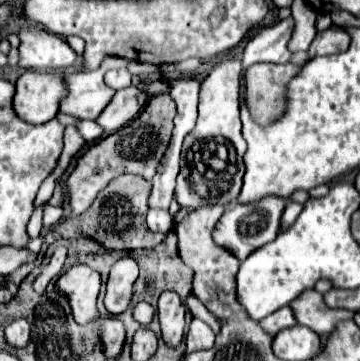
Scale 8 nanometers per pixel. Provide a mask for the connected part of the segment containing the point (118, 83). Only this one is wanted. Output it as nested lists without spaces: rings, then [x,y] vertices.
[[[109,70],[105,74],[105,82],[115,88],[115,90],[121,90],[121,88],[127,88],[131,84],[131,74],[127,70]]]

